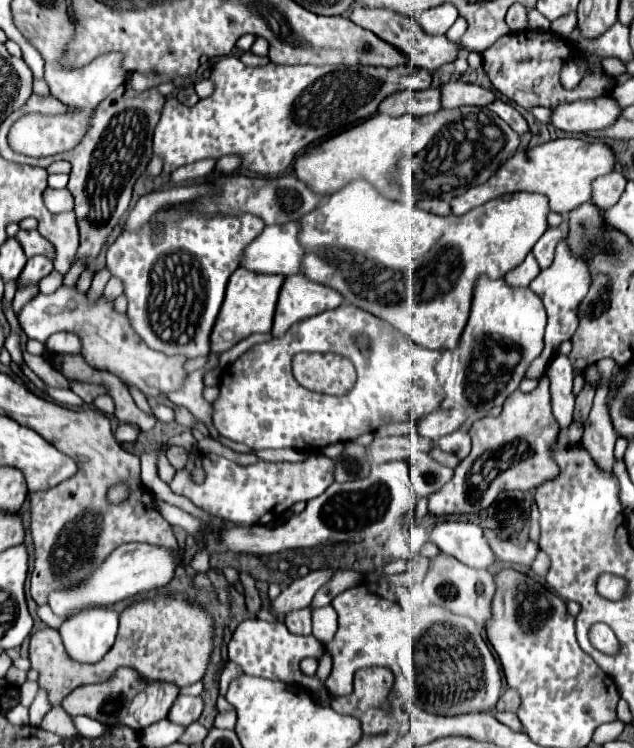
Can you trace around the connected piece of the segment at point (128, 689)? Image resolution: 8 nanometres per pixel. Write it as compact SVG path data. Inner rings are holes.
M121 668L107 682L91 684L91 686L81 686L81 688L73 690L63 700L63 708L71 716L85 714L85 716L89 716L89 718L93 718L97 722L109 724L109 726L123 724L123 726L127 726L127 728L131 728L135 732L141 732L145 726L151 726L151 724L163 720L169 714L169 708L173 706L177 694L179 694L177 686L171 686L167 682L145 684L133 670Z

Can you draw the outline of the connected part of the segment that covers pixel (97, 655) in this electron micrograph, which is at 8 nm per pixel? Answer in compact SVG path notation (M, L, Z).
M111 608L83 610L59 628L65 652L79 664L99 662L113 646L119 614Z

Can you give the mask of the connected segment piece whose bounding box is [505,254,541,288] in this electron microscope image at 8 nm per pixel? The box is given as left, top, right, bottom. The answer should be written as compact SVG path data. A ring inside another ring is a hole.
M529 254L525 258L523 264L519 264L515 270L511 270L507 276L505 276L505 282L511 286L511 288L527 288L531 284L531 280L539 274L539 264L537 260L533 258L533 254Z

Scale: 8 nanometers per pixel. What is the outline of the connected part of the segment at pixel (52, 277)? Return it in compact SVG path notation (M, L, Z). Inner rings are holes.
M53 270L51 274L47 274L43 280L39 280L39 290L41 292L45 292L45 294L49 294L49 292L55 292L59 286L63 284L63 276L57 272L57 270Z

